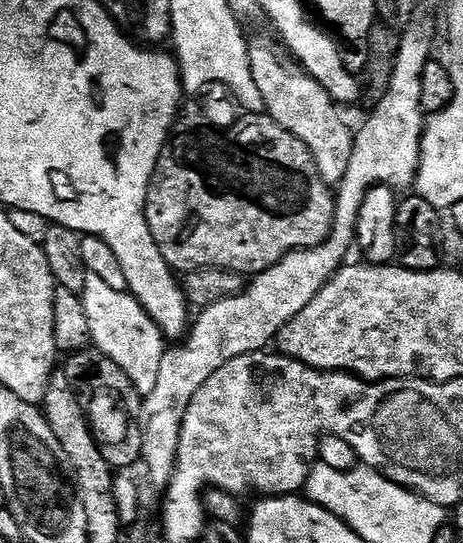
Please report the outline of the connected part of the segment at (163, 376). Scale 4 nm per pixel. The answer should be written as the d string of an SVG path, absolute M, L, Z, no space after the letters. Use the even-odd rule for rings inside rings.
M415 18L412 23L401 33L398 42L398 57L396 58L396 66L392 70L392 82L388 86L388 90L382 95L381 100L373 105L374 113L366 120L366 125L362 129L357 129L354 137L354 149L352 150L352 162L348 162L348 174L344 174L341 184L336 188L336 201L334 206L334 225L330 231L330 236L320 246L315 248L305 248L299 252L289 252L284 258L280 258L280 262L276 262L276 266L272 266L268 270L257 273L253 277L254 280L245 285L242 291L235 294L232 298L224 298L224 302L216 302L212 306L201 309L197 313L196 319L189 325L188 331L184 339L177 346L167 347L164 358L160 362L160 375L156 377L156 390L152 390L152 394L144 397L142 402L142 458L141 463L146 464L146 472L150 475L152 483L158 487L158 490L165 489L169 484L172 474L174 473L174 463L178 457L178 447L180 446L180 426L184 422L184 414L188 410L188 406L192 402L192 398L196 394L196 390L200 390L200 386L204 386L204 382L208 382L208 378L212 378L212 374L216 374L216 370L220 370L220 366L224 366L228 362L232 362L232 358L240 358L244 354L252 354L253 352L260 352L269 349L271 345L278 339L279 332L292 322L292 318L296 318L296 314L300 314L300 310L304 310L304 306L308 306L308 302L312 302L312 298L316 298L316 294L320 294L320 290L330 279L338 273L338 269L347 263L348 257L346 255L350 252L350 247L353 249L356 244L356 229L358 227L358 215L360 214L360 206L364 202L364 198L368 194L370 188L393 188L401 190L401 188L410 188L415 183L418 174L418 167L421 164L421 148L422 148L422 134L424 127L424 111L421 104L421 75L424 74L424 68L427 63L432 60L432 51L434 48L434 24L430 20L422 20L422 18Z

